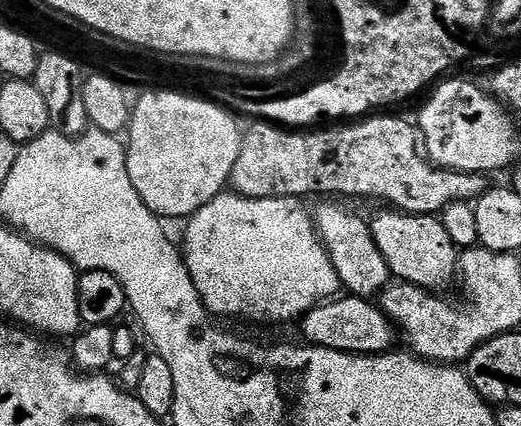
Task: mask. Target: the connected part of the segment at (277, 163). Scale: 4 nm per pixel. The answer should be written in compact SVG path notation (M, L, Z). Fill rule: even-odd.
M366 116L361 120L351 121L349 124L330 124L327 130L318 130L322 128L310 128L303 132L298 128L283 128L278 124L271 124L266 120L255 121L255 126L248 129L242 136L242 147L240 148L240 156L236 160L236 164L230 173L229 185L232 187L233 193L238 194L242 198L297 198L305 199L305 194L322 194L318 196L341 196L346 198L379 198L380 201L386 202L393 209L403 214L428 214L431 216L441 215L448 204L453 202L469 202L482 197L488 189L487 179L480 174L461 174L455 170L443 170L434 165L425 153L420 149L420 134L416 129L413 121L405 122L402 118L378 118L382 116Z

